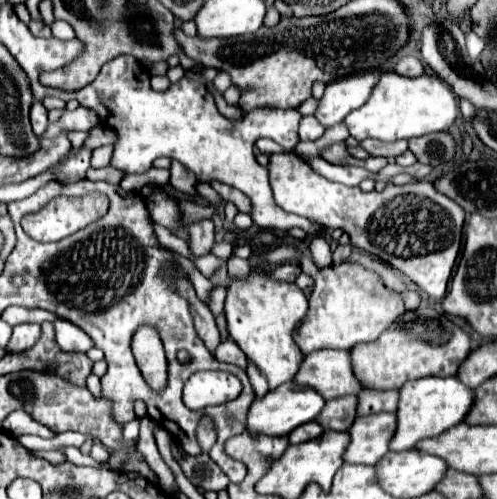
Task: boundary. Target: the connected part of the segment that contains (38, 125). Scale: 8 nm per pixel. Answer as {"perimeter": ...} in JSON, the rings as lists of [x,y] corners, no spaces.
{"perimeter":[[[35,101],[31,105],[31,127],[35,135],[41,135],[47,129],[47,109],[43,107],[41,101]]]}

